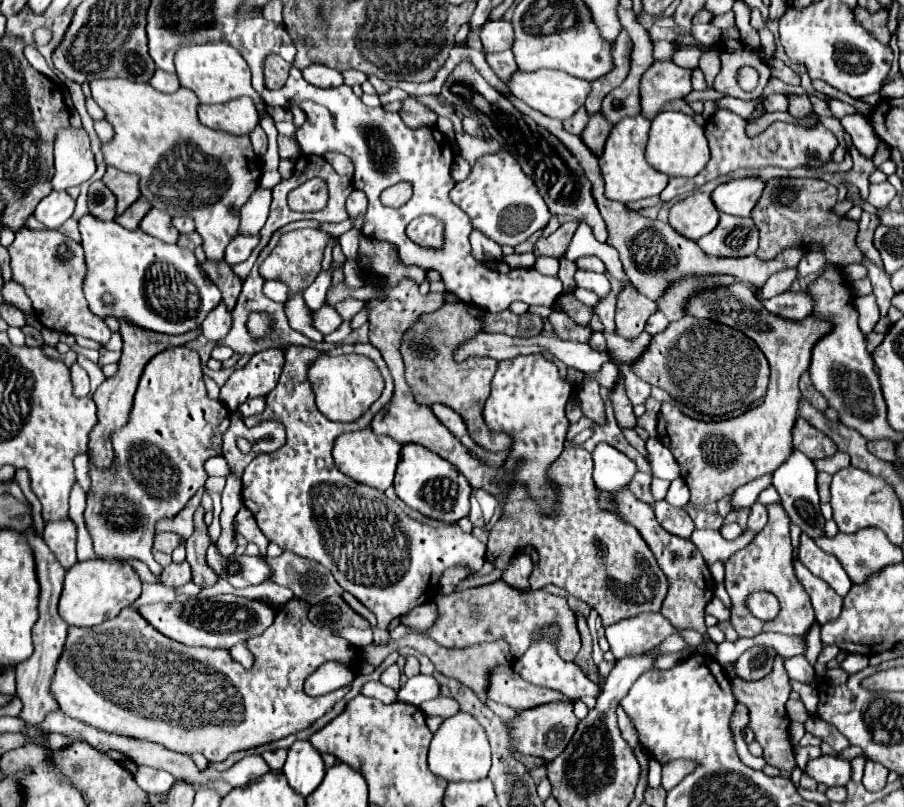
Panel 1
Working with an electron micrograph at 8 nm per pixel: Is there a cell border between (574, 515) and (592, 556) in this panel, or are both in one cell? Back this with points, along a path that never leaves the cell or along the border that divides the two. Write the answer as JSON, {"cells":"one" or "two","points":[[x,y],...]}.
{"cells":"one","points":[[584,549]]}

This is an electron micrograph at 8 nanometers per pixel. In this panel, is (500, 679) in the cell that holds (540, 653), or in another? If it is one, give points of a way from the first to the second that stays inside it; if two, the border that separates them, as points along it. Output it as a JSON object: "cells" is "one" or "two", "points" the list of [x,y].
{"cells":"two","points":[[511,667],[522,679],[529,683],[537,685],[537,687],[545,687],[560,692],[565,697],[572,699],[573,702]]}

